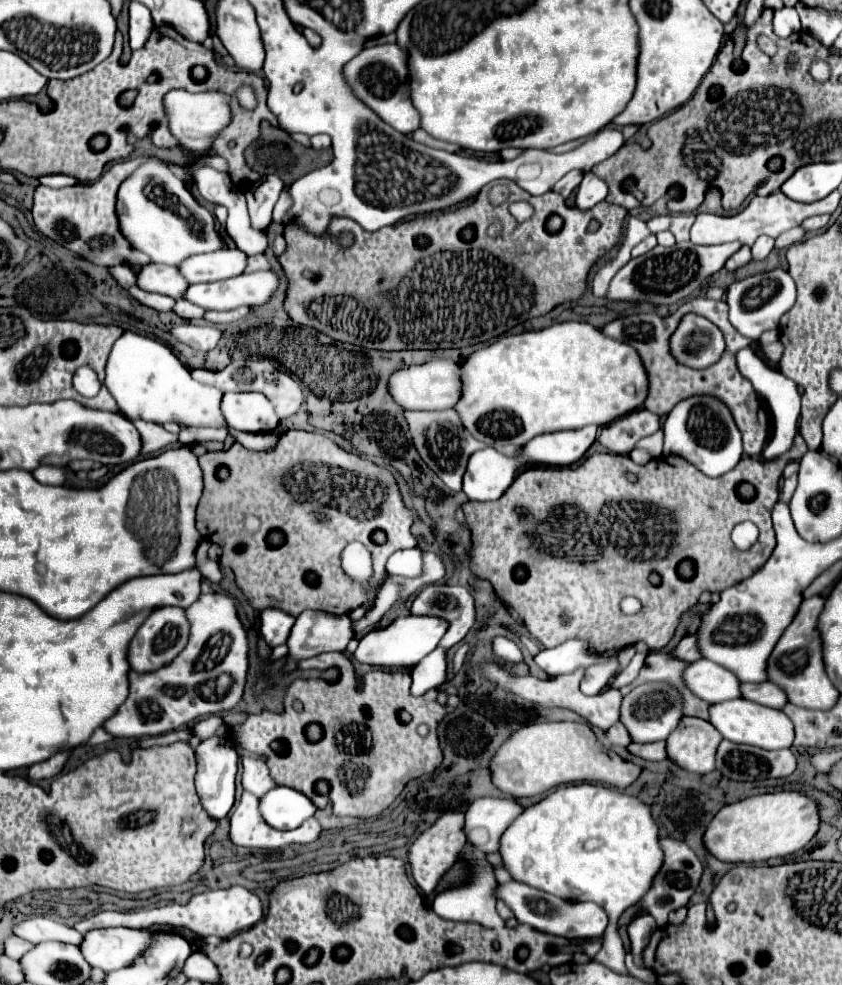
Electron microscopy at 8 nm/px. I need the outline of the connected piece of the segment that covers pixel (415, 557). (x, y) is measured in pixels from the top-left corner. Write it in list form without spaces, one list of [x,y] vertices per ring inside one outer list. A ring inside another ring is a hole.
[[[417,547],[393,553],[386,563],[387,573],[410,578],[420,576],[423,574],[421,554],[423,552]]]

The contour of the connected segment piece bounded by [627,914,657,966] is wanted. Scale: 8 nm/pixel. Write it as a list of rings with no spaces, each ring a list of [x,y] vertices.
[[[639,914],[629,926],[627,926],[627,934],[631,942],[631,954],[633,954],[634,962],[637,966],[641,966],[641,954],[643,948],[647,946],[653,930],[655,930],[655,920],[649,914]]]

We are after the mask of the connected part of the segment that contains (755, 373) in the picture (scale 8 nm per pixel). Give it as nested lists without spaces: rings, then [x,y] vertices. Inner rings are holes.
[[[751,346],[743,348],[739,354],[737,354],[737,366],[741,370],[741,374],[753,384],[755,392],[767,402],[767,408],[769,408],[769,414],[771,414],[771,422],[773,422],[773,430],[771,430],[771,438],[769,442],[765,444],[763,448],[763,458],[765,460],[773,460],[781,454],[785,454],[791,446],[793,446],[793,438],[797,434],[797,420],[799,420],[799,404],[801,404],[801,394],[795,386],[795,382],[791,382],[787,376],[783,376],[779,370],[775,368],[769,368],[757,354]]]

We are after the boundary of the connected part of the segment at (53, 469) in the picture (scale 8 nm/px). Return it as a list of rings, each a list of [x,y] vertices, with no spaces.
[[[43,464],[39,466],[33,476],[41,482],[41,484],[53,484],[53,486],[61,486],[65,482],[65,468],[63,466],[49,466]]]

